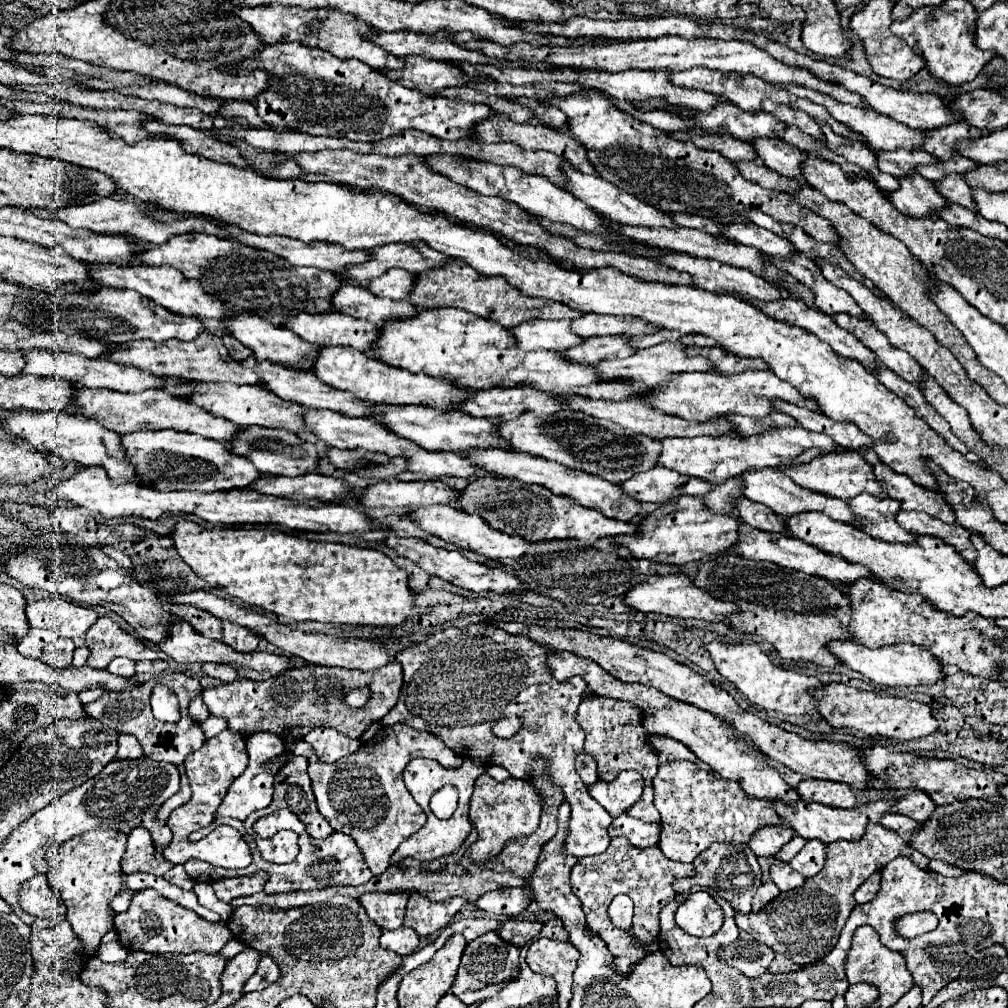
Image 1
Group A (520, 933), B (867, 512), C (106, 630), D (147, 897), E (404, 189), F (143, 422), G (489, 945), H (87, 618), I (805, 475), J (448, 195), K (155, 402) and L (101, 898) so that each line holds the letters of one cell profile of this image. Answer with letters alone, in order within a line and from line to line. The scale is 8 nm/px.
A
B
C
D
E J
F K
G
H
I
L

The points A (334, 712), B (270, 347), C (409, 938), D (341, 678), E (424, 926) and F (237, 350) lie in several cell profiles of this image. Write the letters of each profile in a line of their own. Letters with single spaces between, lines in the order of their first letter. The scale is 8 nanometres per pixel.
A D
B
C
E
F

